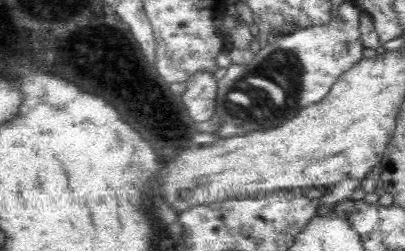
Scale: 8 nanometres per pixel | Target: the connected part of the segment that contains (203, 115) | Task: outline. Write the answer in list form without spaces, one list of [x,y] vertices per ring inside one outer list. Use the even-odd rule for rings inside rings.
[[[199,71],[188,82],[185,82],[185,91],[179,102],[184,104],[188,116],[194,123],[207,122],[216,115],[217,84],[209,71]]]

